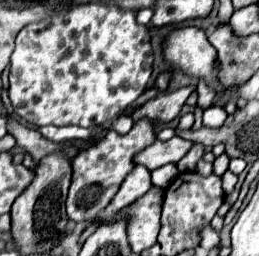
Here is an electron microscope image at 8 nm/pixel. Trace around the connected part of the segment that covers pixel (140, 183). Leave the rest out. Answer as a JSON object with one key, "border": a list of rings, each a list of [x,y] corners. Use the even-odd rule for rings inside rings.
{"border":[[[136,165],[134,171],[124,179],[120,191],[116,193],[116,197],[112,199],[112,203],[106,207],[106,211],[102,211],[102,215],[98,215],[100,219],[106,219],[106,221],[112,221],[116,219],[116,211],[120,211],[122,207],[126,207],[128,203],[140,199],[148,189],[152,187],[152,181],[150,181],[150,169],[142,167],[142,165]]]}

